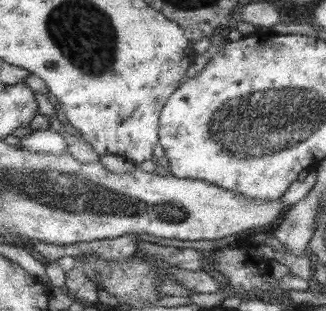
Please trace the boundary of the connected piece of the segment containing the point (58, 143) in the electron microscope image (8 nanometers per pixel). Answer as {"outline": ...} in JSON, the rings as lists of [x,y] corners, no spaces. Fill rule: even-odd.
{"outline":[[[52,128],[24,131],[19,137],[22,150],[54,155],[62,155],[68,151],[68,141]]]}

